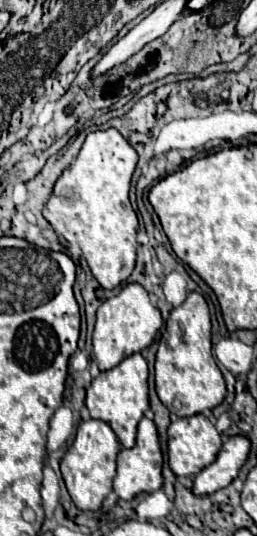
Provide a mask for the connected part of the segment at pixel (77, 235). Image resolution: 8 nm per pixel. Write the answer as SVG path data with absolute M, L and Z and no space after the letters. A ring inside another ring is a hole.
M116 128L90 132L76 162L58 178L54 192L42 210L44 218L62 238L80 246L92 276L104 290L114 290L124 282L136 264L138 218L128 200L136 162L136 150Z

